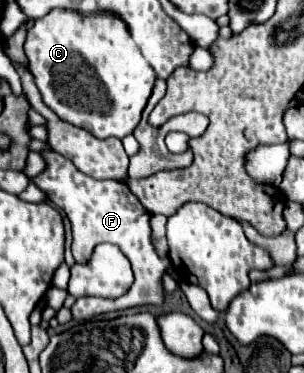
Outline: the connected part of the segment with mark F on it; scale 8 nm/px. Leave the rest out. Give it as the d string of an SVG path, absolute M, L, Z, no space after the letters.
M46 149L40 155L46 161L46 169L32 181L36 183L38 189L46 193L46 197L56 207L60 207L68 215L72 223L72 255L76 263L86 263L92 255L92 249L98 243L114 243L130 259L134 271L134 283L126 295L122 295L120 299L80 297L72 305L72 317L76 321L86 321L110 311L122 311L144 305L158 305L158 307L164 305L162 275L168 271L170 261L166 257L156 255L156 247L152 243L150 213L138 201L138 197L122 181L98 181L80 173L66 157L58 155L54 149Z

